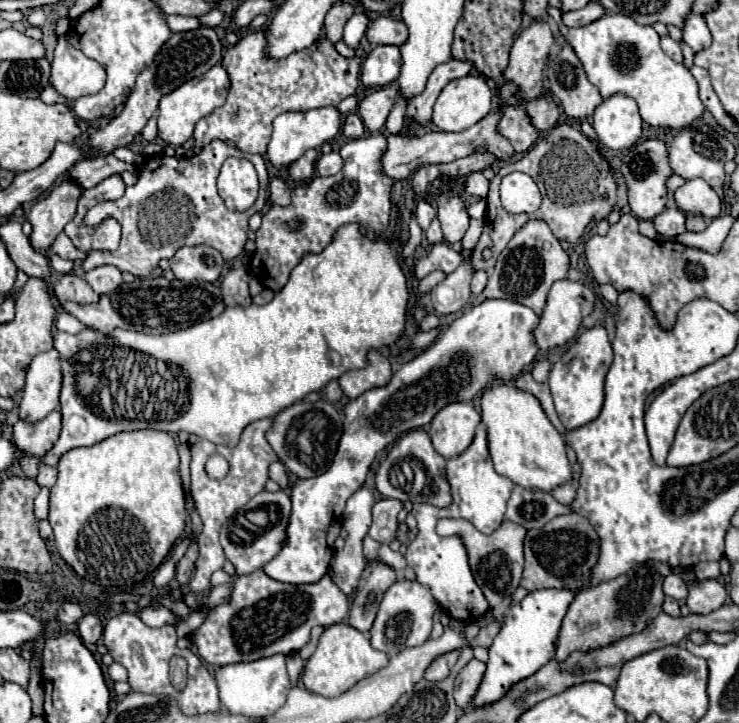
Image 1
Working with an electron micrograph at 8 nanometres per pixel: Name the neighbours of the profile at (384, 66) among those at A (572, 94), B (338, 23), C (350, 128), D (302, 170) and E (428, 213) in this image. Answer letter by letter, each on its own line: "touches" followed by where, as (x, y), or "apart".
A: apart
B: apart
C: apart
D: apart
E: apart

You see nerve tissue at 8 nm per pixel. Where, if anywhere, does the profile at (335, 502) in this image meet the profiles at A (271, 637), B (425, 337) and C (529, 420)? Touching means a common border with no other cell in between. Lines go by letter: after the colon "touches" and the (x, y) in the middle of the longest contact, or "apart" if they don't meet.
A: touches (290, 583)
B: touches (430, 344)
C: touches (492, 381)

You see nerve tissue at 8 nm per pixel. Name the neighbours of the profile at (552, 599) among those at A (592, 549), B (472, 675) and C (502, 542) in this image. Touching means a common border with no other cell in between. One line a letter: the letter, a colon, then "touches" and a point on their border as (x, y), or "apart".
A: touches (555, 587)
B: touches (478, 685)
C: touches (505, 613)

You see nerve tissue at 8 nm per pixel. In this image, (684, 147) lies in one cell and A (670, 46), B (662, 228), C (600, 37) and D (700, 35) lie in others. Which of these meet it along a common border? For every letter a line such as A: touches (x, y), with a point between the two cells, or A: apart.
A: apart
B: apart
C: touches (683, 128)
D: apart

